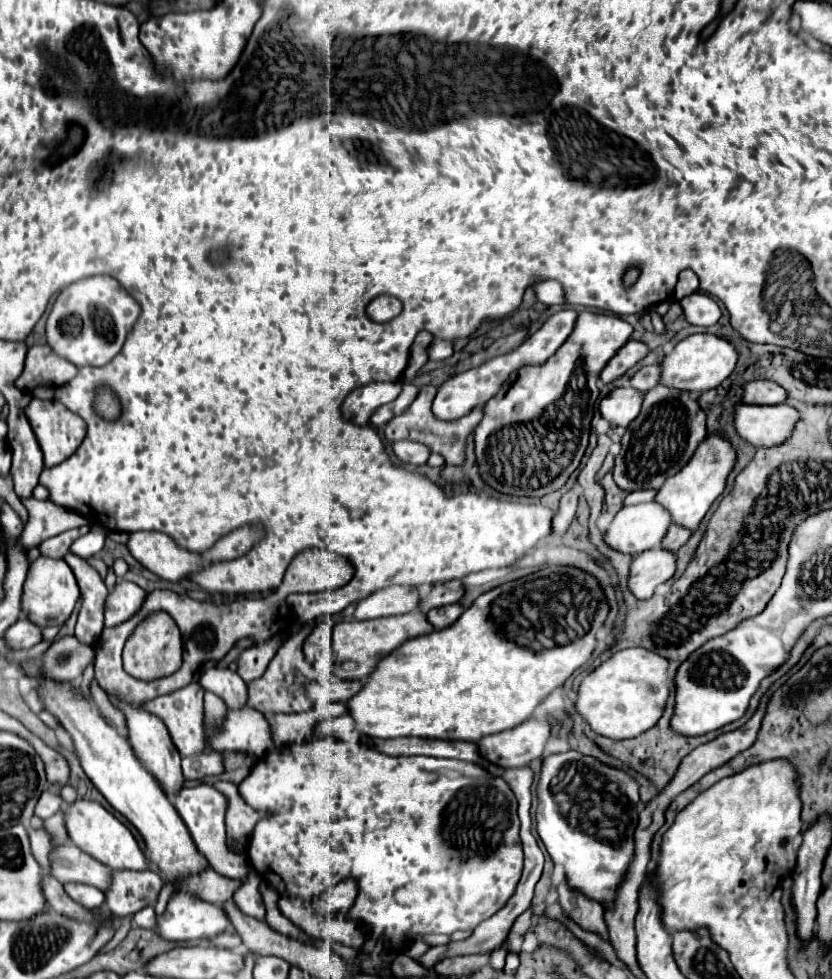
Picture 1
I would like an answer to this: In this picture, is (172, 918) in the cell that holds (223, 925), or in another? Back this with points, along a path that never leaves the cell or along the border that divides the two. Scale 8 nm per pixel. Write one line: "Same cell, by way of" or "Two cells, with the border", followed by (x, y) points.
Same cell, by way of (186, 922)

